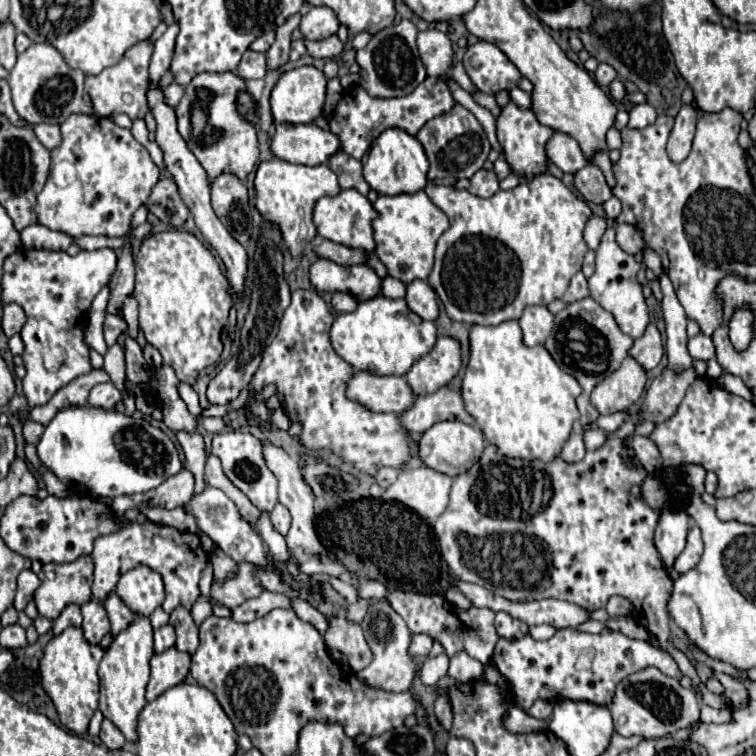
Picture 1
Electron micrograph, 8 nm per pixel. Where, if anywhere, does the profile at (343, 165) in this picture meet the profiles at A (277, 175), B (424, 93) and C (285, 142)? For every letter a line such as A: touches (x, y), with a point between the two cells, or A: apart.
A: touches (335, 174)
B: touches (349, 154)
C: touches (332, 155)

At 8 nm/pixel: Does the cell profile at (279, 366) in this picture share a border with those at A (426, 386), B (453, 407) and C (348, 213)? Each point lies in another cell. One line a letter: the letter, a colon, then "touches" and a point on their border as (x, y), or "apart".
A: apart
B: touches (403, 427)
C: apart

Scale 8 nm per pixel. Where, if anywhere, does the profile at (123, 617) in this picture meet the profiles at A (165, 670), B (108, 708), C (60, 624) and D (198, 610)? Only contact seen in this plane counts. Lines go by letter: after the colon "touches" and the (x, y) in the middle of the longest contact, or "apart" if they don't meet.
A: apart
B: touches (126, 627)
C: apart
D: apart

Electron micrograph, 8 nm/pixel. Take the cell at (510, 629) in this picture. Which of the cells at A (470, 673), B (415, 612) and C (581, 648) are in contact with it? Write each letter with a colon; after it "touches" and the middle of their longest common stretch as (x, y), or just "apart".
A: apart
B: touches (495, 626)
C: touches (513, 639)

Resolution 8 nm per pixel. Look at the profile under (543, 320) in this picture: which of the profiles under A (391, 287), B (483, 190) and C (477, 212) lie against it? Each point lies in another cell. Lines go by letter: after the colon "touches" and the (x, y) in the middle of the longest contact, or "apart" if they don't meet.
A: apart
B: apart
C: touches (531, 305)

